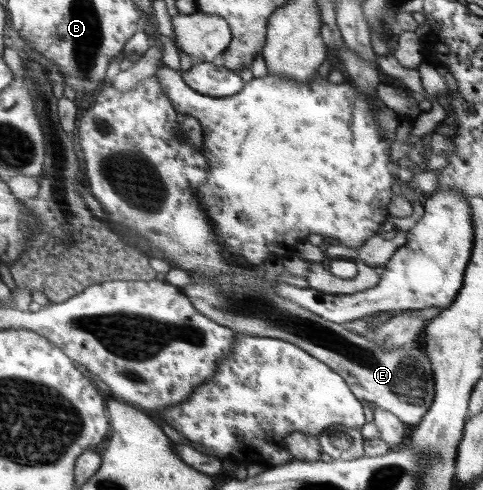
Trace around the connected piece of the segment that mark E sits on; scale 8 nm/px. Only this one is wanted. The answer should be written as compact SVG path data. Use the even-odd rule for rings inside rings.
M188 284L182 290L188 291L188 295L192 295L192 303L196 303L196 307L200 307L200 311L204 311L204 316L208 315L208 319L214 320L218 324L227 325L239 334L273 336L276 339L289 340L303 348L304 351L311 353L316 359L323 360L325 364L329 364L336 372L339 372L360 399L364 399L371 406L377 405L387 409L404 423L418 425L423 421L424 415L427 414L434 401L435 378L431 360L428 358L427 352L416 349L420 345L407 344L396 349L380 347L369 336L360 336L350 332L350 329L344 329L342 324L338 325L338 323L322 319L308 311L308 308L280 297L276 292L271 293L270 290L259 292L258 290L232 288L228 291L228 289L220 289L210 284Z

